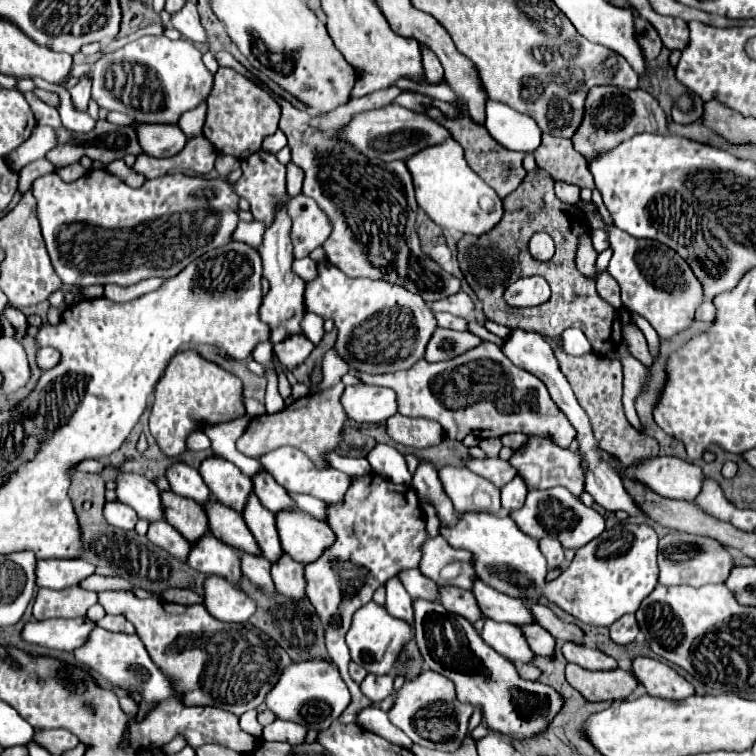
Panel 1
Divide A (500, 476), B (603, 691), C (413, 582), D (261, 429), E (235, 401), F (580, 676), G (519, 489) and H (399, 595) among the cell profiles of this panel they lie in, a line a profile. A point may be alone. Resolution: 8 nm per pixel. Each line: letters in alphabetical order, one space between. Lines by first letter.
A
B F
C
D
E
G
H

